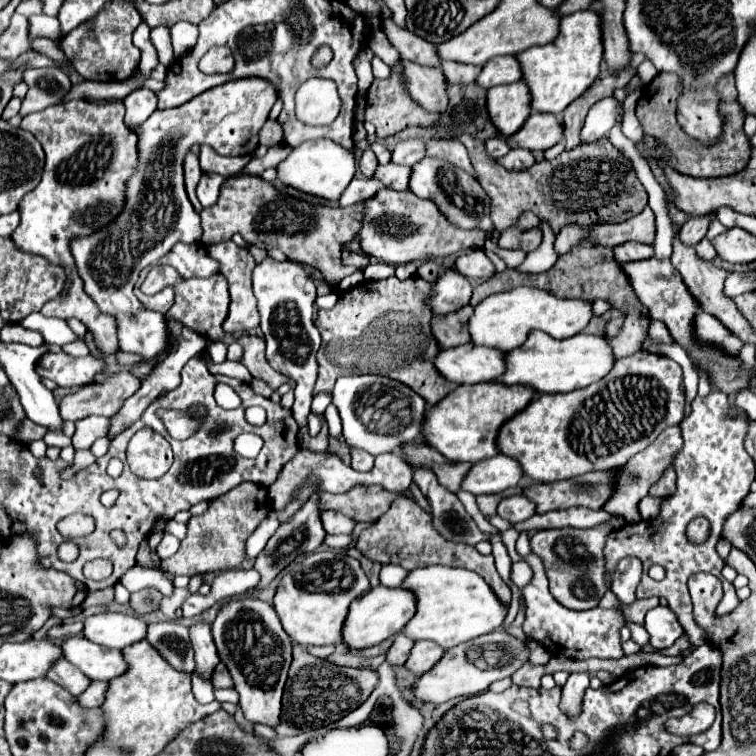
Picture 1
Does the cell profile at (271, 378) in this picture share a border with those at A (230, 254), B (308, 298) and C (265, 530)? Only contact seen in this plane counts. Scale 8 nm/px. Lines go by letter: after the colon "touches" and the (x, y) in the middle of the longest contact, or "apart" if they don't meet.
A: touches (247, 332)
B: touches (271, 365)
C: apart

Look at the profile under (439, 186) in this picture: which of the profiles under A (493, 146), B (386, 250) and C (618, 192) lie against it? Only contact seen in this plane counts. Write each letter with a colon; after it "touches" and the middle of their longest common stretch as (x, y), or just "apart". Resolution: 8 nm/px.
A: apart
B: touches (446, 215)
C: touches (490, 201)

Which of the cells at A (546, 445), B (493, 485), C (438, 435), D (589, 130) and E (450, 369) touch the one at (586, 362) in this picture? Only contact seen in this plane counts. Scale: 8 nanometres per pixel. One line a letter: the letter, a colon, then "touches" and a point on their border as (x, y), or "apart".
A: touches (579, 388)
B: apart
C: touches (517, 385)
D: apart
E: touches (505, 367)

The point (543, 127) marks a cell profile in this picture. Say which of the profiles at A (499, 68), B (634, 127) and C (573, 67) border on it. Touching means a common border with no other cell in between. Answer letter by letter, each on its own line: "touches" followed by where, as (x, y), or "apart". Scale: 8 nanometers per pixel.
A: apart
B: apart
C: touches (547, 112)

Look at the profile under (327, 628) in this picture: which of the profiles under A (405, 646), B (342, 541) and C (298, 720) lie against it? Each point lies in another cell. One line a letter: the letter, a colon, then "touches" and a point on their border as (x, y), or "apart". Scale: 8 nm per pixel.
A: apart
B: touches (334, 548)
C: touches (300, 644)

